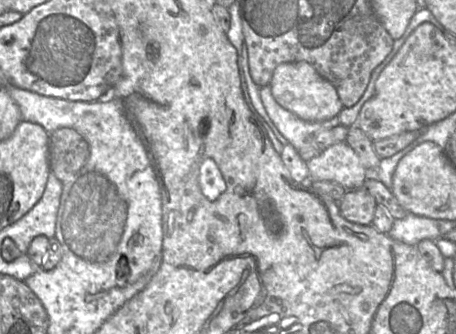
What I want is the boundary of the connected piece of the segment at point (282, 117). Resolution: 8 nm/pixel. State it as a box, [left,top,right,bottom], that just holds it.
[260,86,340,150]

